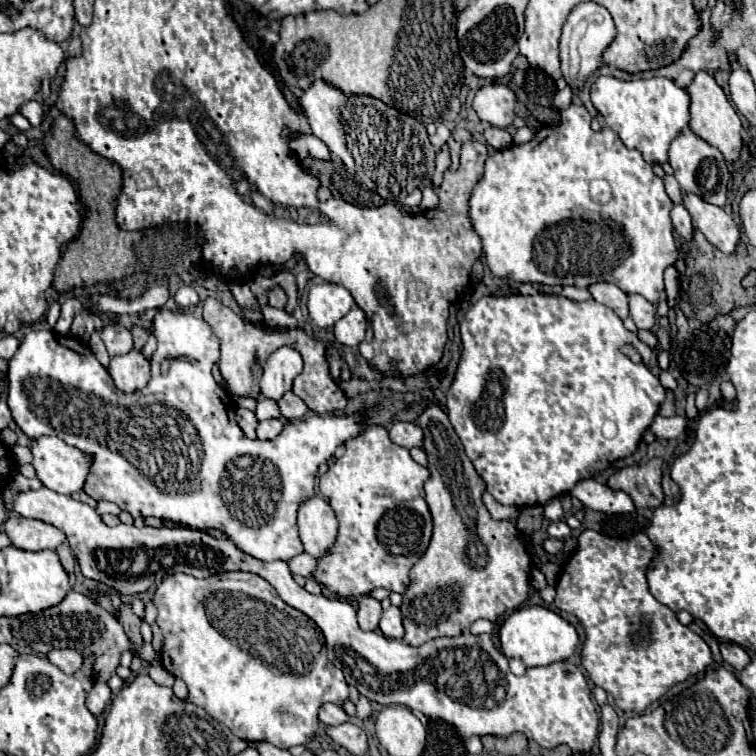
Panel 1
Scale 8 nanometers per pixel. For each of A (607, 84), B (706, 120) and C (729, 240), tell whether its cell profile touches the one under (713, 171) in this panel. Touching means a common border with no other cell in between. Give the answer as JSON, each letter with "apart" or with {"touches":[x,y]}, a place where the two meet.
{"A":{"touches":[672,141]},"B":{"touches":[709,144]},"C":{"touches":[703,199]}}

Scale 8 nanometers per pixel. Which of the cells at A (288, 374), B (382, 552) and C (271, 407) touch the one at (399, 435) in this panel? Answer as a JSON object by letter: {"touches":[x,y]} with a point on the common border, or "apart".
{"A":"apart","B":{"touches":[396,443]},"C":"apart"}

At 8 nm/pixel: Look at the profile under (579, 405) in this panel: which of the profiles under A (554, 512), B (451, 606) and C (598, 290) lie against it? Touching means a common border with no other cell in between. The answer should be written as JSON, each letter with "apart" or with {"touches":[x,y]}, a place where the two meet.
{"A":{"touches":[549,500]},"B":{"touches":[464,449]},"C":{"touches":[608,307]}}

